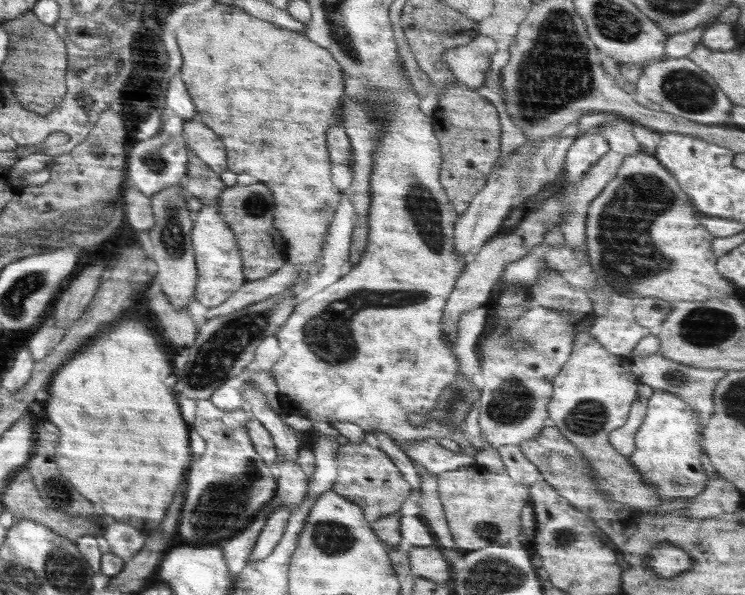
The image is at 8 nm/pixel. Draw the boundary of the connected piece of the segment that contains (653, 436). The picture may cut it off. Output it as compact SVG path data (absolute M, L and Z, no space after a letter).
M654 391L647 406L646 418L635 436L634 453L628 457L634 470L640 472L644 484L656 488L656 494L660 496L659 505L695 497L708 482L700 464L700 455L706 455L703 450L704 428L700 426L693 409L668 392Z

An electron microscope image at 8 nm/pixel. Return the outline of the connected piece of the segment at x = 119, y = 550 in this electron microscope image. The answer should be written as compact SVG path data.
M116 522L106 528L104 538L110 542L111 552L129 561L144 546L144 536L130 524Z

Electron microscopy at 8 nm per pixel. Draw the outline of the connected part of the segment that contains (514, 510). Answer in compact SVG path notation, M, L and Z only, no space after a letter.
M475 463L468 468L458 468L458 470L446 471L437 475L438 492L446 516L448 528L454 537L454 543L461 551L473 551L486 548L490 544L508 544L512 539L516 539L520 532L520 512L524 504L531 503L529 486L518 484L507 472L490 472L488 468Z

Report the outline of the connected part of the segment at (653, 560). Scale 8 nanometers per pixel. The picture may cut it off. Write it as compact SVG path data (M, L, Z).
M662 543L648 551L644 562L646 562L646 566L652 566L650 570L658 578L674 578L674 576L690 570L694 559L690 553L682 551L678 545Z

